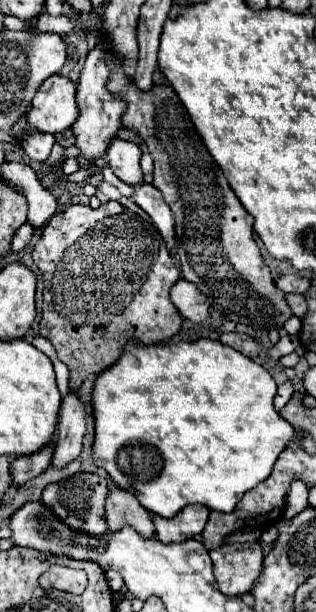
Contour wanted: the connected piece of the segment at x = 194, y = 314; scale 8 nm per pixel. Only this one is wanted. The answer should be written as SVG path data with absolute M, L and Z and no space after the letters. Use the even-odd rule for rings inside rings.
M178 280L170 292L170 298L184 318L188 318L192 322L202 322L208 318L210 304L208 304L206 296L202 296L202 292L198 290L196 284Z

